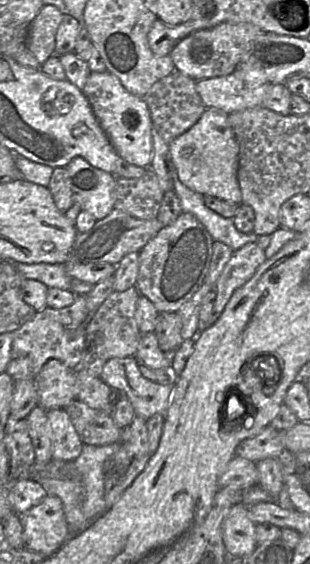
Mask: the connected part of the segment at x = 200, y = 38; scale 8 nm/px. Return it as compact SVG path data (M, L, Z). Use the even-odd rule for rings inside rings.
M223 22L189 34L180 40L168 55L173 60L177 70L195 81L225 76L235 70L238 63L254 47L255 41L265 33L265 30L252 23Z

